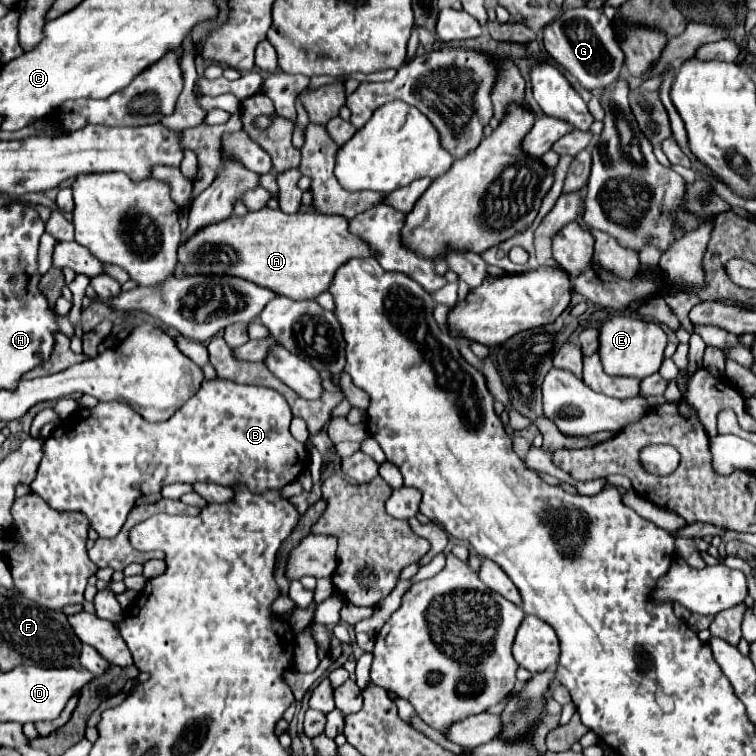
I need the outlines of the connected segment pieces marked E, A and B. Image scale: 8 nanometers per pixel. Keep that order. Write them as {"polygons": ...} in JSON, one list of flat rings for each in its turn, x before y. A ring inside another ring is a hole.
{"polygons":[[[626,314,608,316,600,326,600,358,610,376,634,376,638,380,660,370,666,350,666,332,654,324]],[[264,206,244,216,232,214,216,226,196,230,178,250,178,262,186,274,228,274,244,278,292,300,316,298,328,290,336,270,350,258,368,258,374,252,364,240,348,232,344,216,284,214]],[[212,378,206,380,200,386,200,390,180,408,176,410,176,414,172,418,168,418,166,422,148,422,144,420,140,414,136,414,128,404,122,402,98,402,98,406,94,408,78,408,72,416,68,416,60,426,54,428,54,432,50,434,50,438,44,442,44,458,38,466,38,474,34,478,34,482,30,484,30,488,34,492,38,492,48,506,56,508,56,510,78,510,82,514,88,516,88,520,92,522,92,528,106,538,112,538,114,534,118,534,120,526,124,524,128,512,132,510,134,502,138,500,138,496,148,496,148,494,158,494,162,490,162,486,168,484,176,484,176,482,188,482,188,484,196,484,196,482,214,482,214,484,222,484,228,488,234,488,238,484,246,484,248,490,252,490,254,494,262,494,264,490,280,490,282,486,290,484,292,480,296,480,296,476,300,476,306,468,308,468,308,450,304,444,296,442,296,438,290,434,290,420,292,420,292,412,290,406,286,404,286,400,272,388,264,388,264,386,248,386,248,384,238,384,238,382,224,382,224,378]]]}

